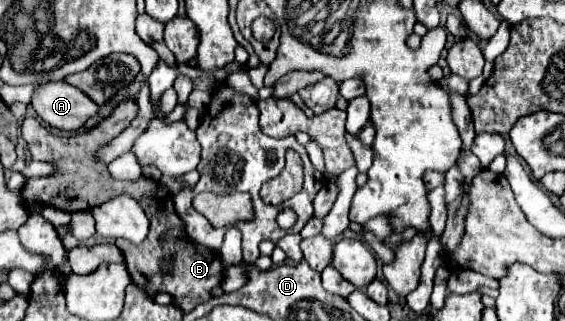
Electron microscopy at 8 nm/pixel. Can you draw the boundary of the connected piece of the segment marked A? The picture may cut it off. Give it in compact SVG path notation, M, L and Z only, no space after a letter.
M66 81L40 85L34 91L32 107L38 117L60 131L78 131L86 119L98 113L98 105Z

